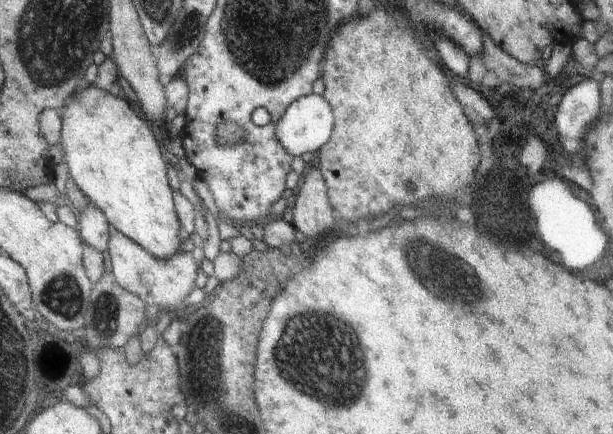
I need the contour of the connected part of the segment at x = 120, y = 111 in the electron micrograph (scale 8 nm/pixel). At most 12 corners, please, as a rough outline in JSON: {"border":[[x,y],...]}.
{"border":[[104,88],[61,111],[63,162],[110,226],[180,246],[160,146]]}

